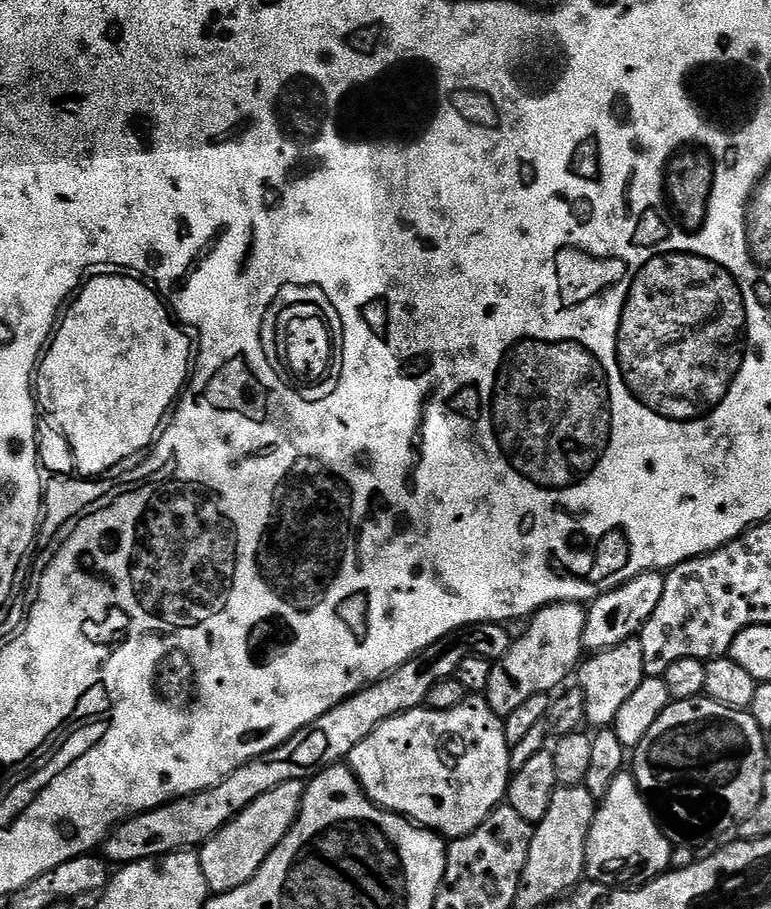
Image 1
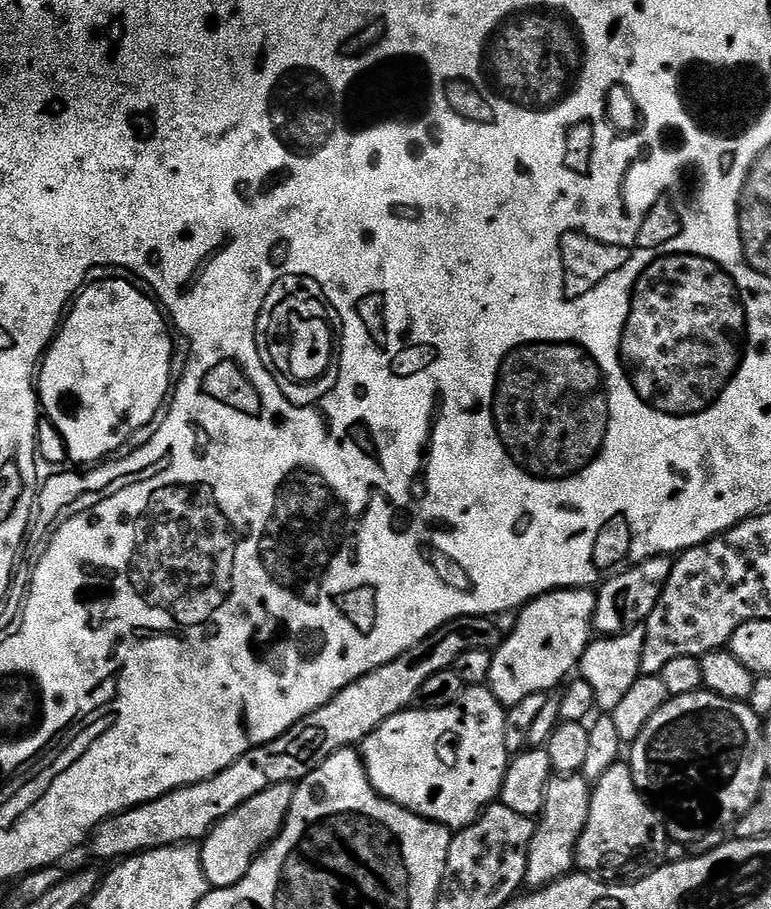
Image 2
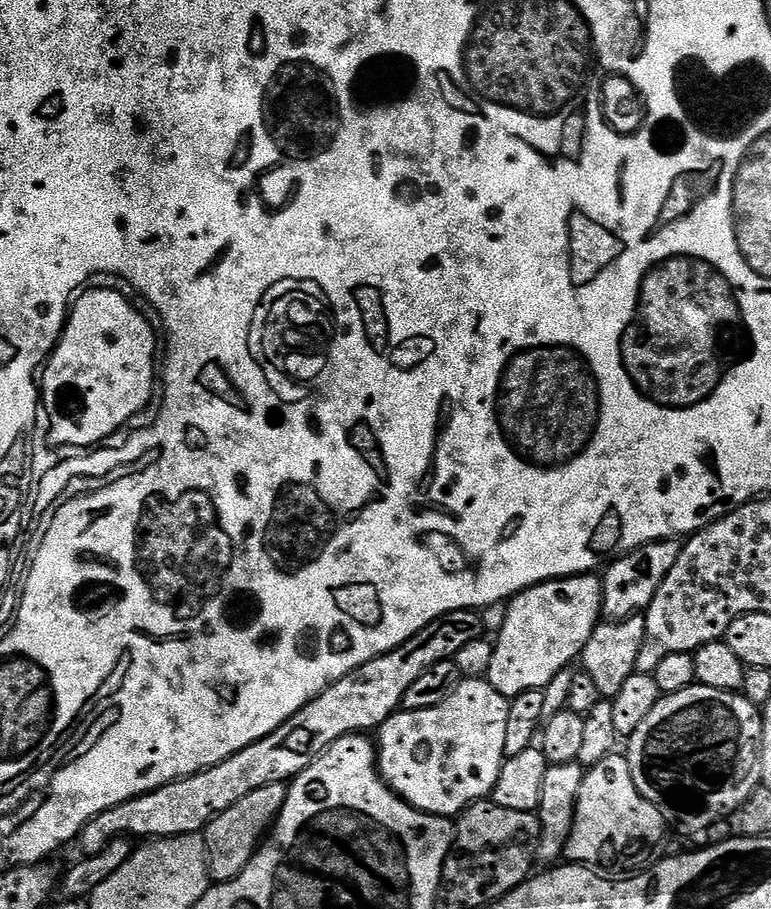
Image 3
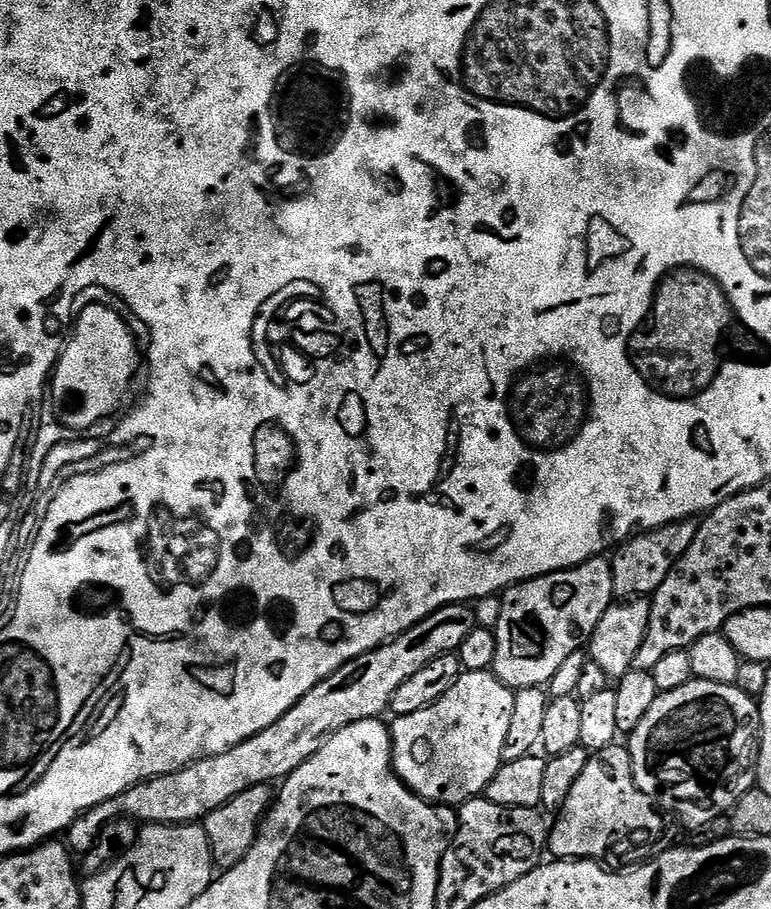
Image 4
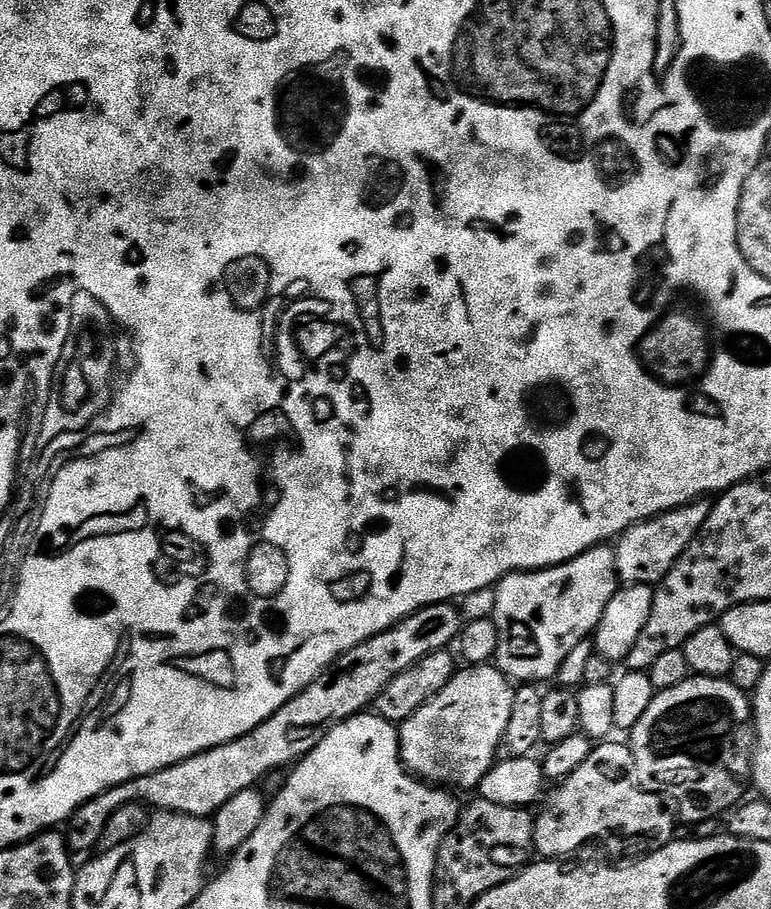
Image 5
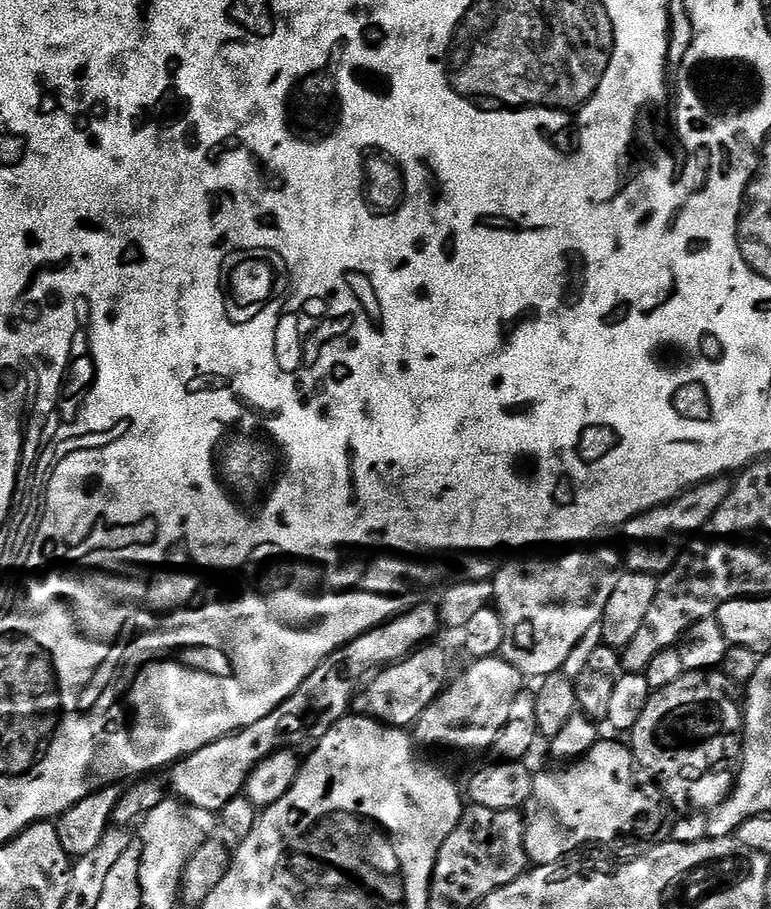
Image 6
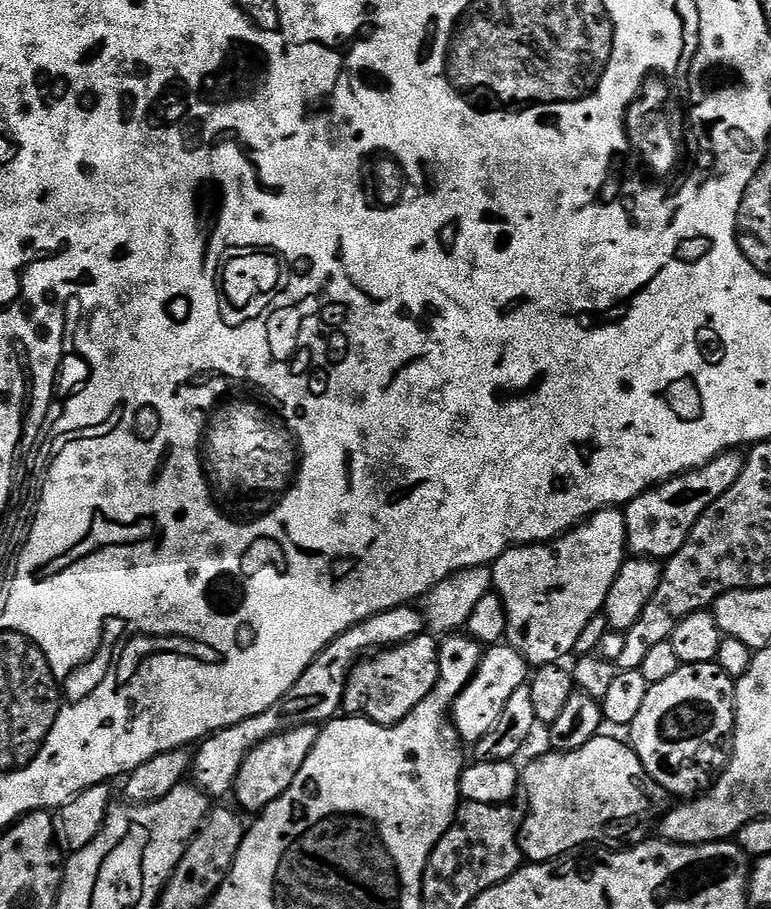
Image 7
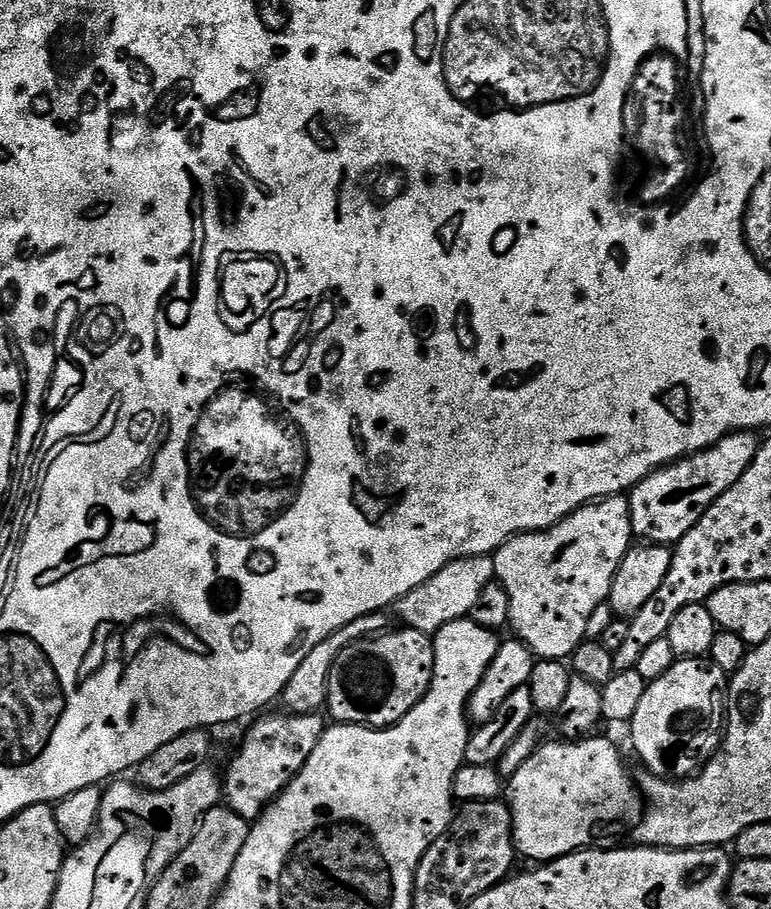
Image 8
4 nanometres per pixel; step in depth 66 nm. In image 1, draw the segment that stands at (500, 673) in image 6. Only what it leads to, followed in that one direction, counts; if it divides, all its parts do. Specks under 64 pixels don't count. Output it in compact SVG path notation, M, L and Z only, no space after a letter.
M468 698L450 710L430 710L421 706L382 722L382 726L354 746L346 764L355 774L361 791L376 807L411 820L441 837L455 838L482 826L482 822L505 803L511 757L502 717L494 714L487 699Z

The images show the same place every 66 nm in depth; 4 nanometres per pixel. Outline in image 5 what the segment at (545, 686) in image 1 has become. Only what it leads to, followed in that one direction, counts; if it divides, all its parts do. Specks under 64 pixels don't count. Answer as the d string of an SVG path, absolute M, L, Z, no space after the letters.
M608 546L591 548L578 558L552 568L504 576L495 585L496 601L491 617L498 626L495 667L516 682L551 681L566 654L595 633L602 610L614 598L617 587L616 553Z

